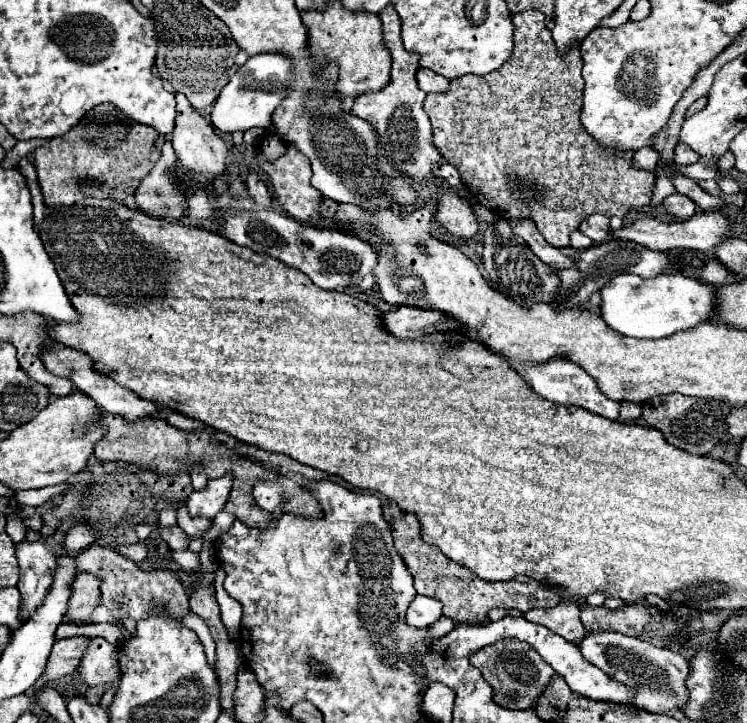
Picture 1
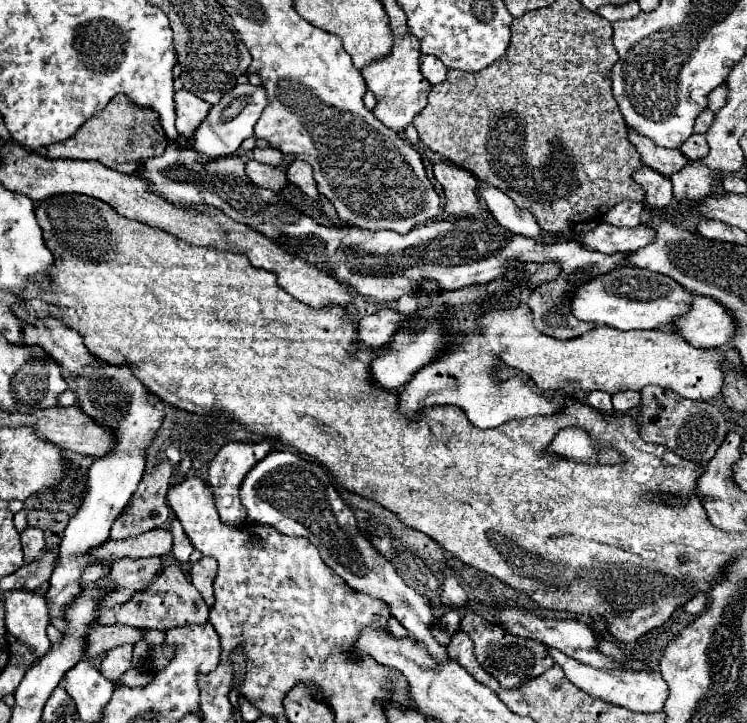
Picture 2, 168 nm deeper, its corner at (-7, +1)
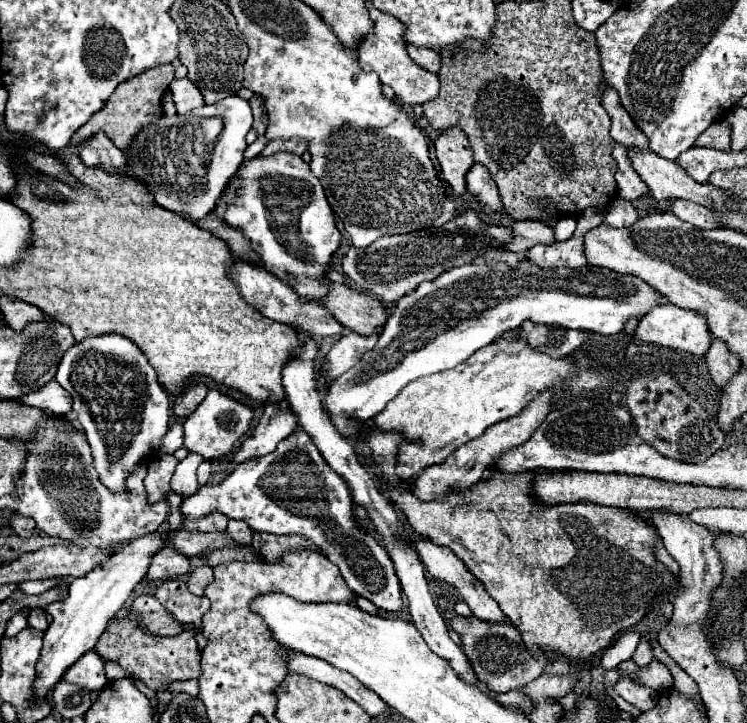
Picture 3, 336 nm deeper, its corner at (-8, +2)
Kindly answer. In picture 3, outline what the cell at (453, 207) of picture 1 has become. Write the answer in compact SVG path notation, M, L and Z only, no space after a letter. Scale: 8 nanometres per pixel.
M450 128L450 132L440 134L434 142L436 158L440 162L442 178L452 186L454 196L466 192L466 174L472 168L472 150L460 128Z

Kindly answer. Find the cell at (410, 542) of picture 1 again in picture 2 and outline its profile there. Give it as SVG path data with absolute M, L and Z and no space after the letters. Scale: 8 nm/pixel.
M445 575L441 601L447 607L461 607L461 605L467 603L467 593L463 591L463 587L459 585L459 581L457 581L455 575Z

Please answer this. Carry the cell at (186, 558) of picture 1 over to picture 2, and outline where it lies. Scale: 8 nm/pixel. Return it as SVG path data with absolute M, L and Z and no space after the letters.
M173 519L171 525L169 525L169 531L173 533L173 555L177 557L177 561L187 563L189 561L189 555L193 553L193 545L189 543L187 535L183 533L181 523L177 519Z

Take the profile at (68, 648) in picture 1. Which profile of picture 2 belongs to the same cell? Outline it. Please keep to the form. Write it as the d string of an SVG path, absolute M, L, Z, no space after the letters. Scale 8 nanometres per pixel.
M115 623L111 627L97 625L93 627L93 631L89 631L89 647L87 647L85 659L95 661L113 647L119 647L125 643L135 645L141 639L143 639L143 629L137 629L137 627L129 627L123 623Z

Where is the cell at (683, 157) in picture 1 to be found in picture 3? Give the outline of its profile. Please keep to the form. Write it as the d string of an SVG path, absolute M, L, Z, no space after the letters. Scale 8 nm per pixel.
M726 120L714 122L698 136L698 142L694 142L694 146L728 152L730 150L730 124Z

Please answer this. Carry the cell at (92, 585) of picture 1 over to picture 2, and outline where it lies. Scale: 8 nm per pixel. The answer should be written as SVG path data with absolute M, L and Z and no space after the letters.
M147 557L147 559L119 559L111 565L109 577L117 583L117 589L111 595L105 595L99 603L101 609L111 609L115 605L121 605L131 599L133 593L139 593L149 587L155 575L161 571L161 559L159 557Z

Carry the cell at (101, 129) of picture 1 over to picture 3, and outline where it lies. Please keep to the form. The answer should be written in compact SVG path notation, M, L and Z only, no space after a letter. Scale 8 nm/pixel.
M170 64L170 66L158 66L138 78L130 78L130 80L122 82L118 86L118 90L110 96L110 102L106 102L106 106L98 114L94 114L94 118L90 118L90 122L86 122L86 126L76 130L76 134L68 146L80 146L82 142L86 142L86 138L90 140L94 134L104 132L118 148L122 148L122 150L130 148L140 130L144 130L152 122L158 122L164 116L164 110L160 104L162 90L166 90L172 80L174 80L174 66Z

